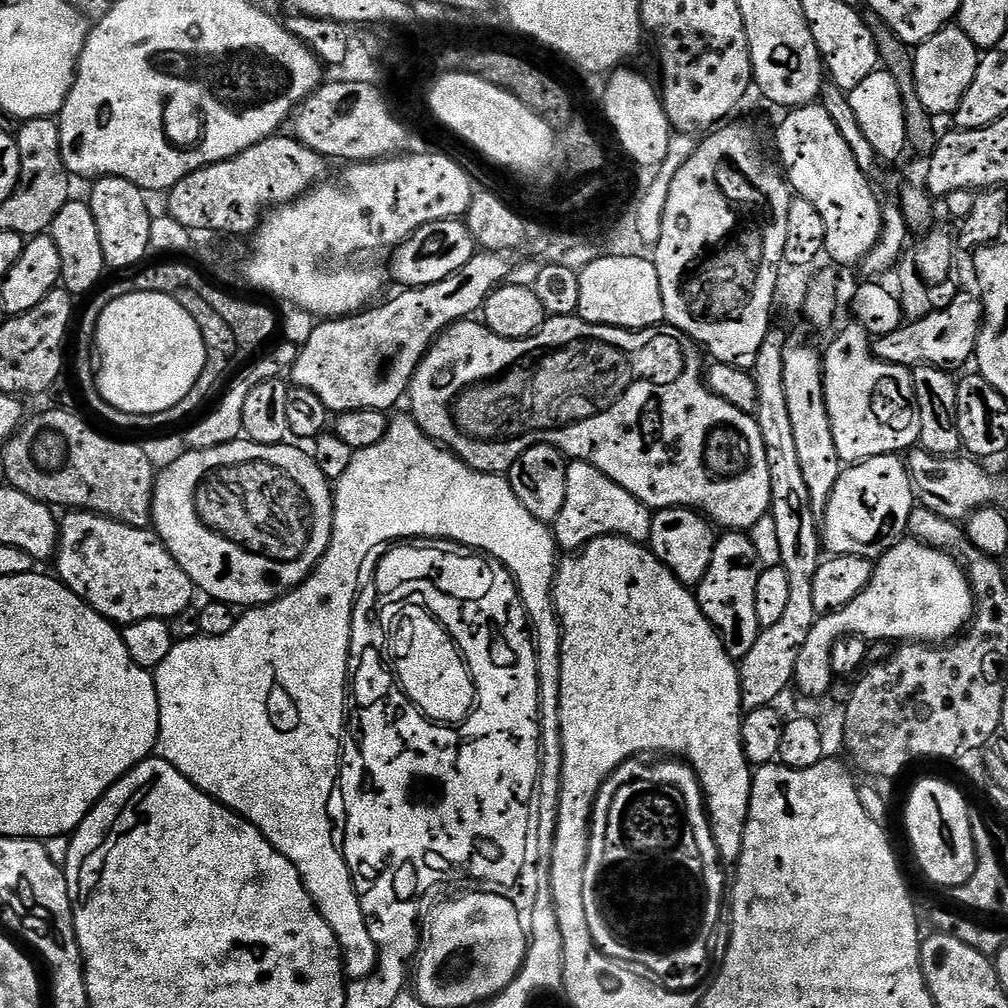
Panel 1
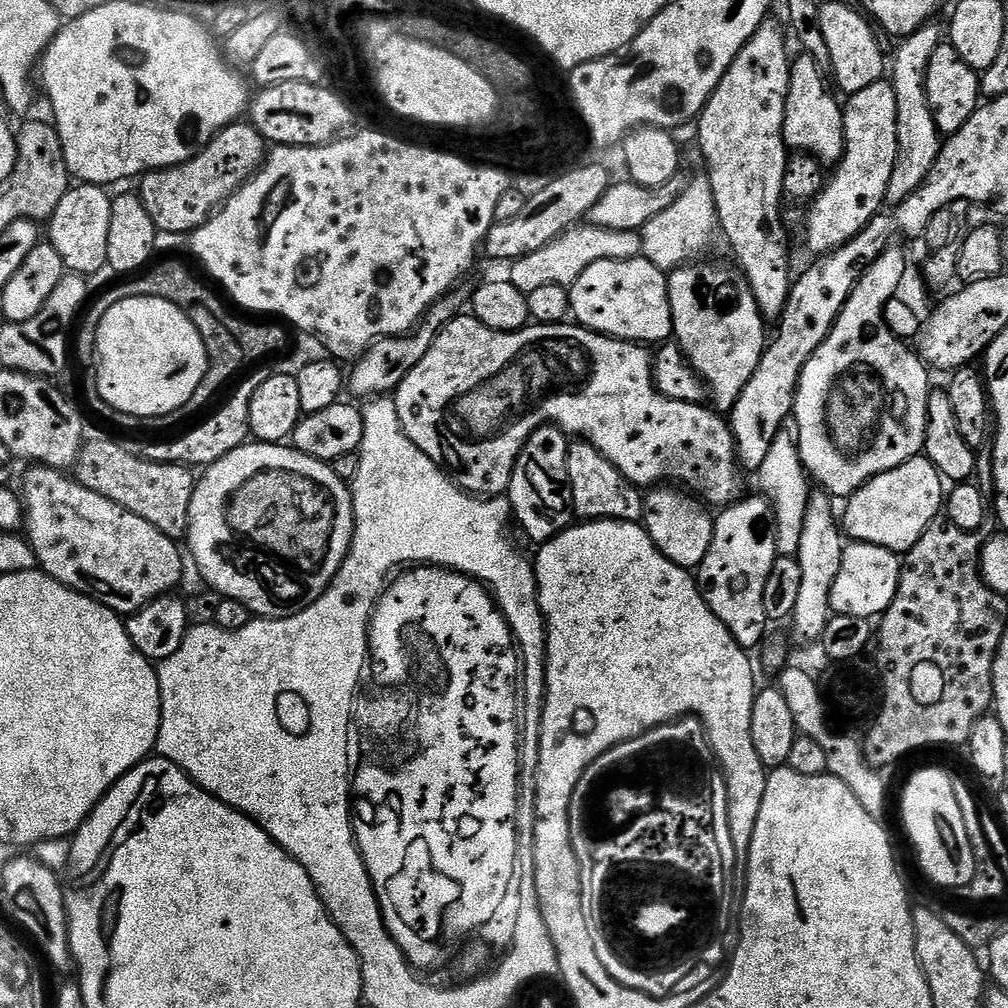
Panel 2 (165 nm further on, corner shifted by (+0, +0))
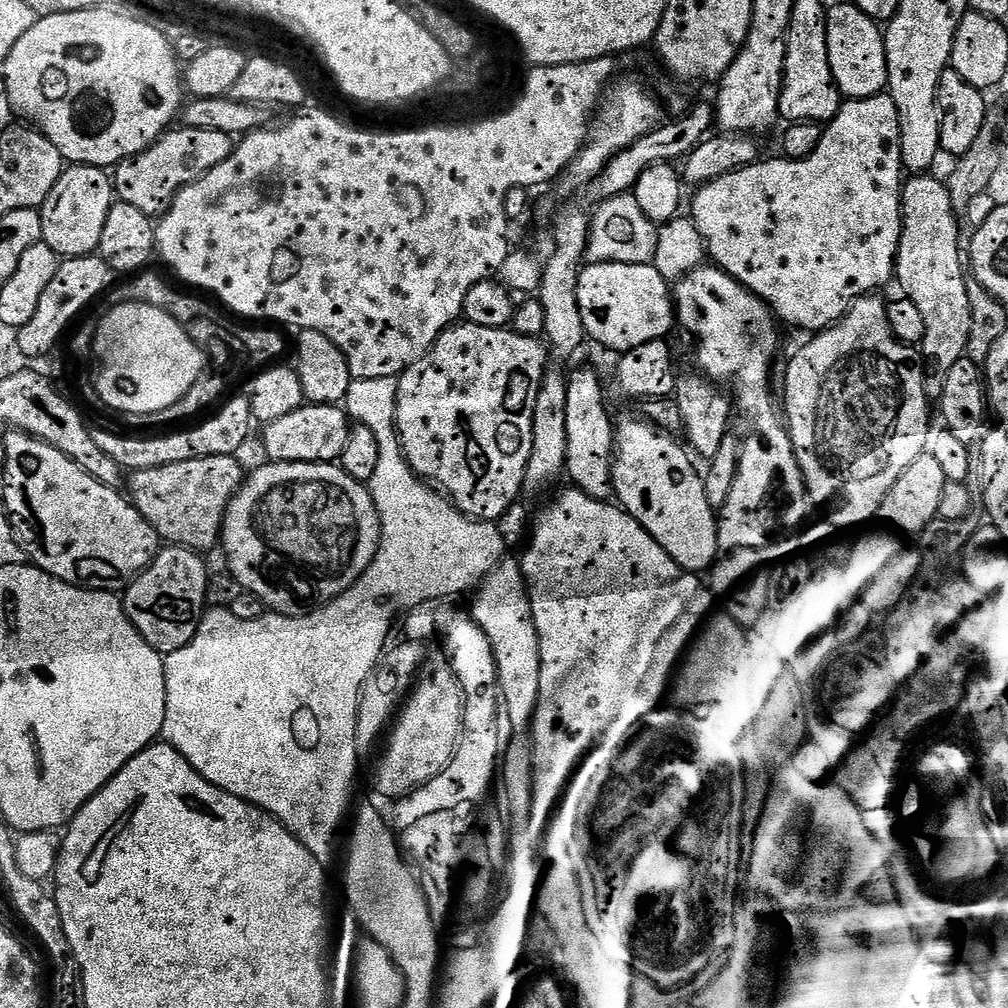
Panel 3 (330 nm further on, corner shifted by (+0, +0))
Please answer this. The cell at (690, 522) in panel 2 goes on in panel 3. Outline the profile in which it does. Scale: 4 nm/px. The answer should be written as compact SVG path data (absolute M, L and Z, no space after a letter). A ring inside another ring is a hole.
M644 418L619 421L614 431L612 491L619 507L629 512L678 566L687 572L707 573L722 552L718 546L718 512L706 502L704 477L696 473L693 457L672 437L675 435Z

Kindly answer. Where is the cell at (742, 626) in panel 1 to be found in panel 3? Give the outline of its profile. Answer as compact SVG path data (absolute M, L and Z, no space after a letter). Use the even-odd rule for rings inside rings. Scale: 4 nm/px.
M699 266L686 273L675 281L671 293L675 323L679 327L681 324L696 339L699 371L709 380L727 386L734 397L735 407L752 415L752 433L749 434L748 441L745 439L740 445L740 461L736 467L730 498L726 498L723 508L718 512L718 546L727 551L710 569L710 588L722 601L723 611L737 624L756 626L761 623L759 620L763 618L764 612L769 611L769 573L766 570L789 555L788 543L799 530L800 523L802 528L805 523L804 511L810 508L808 487L804 485L804 475L798 466L792 439L788 437L788 429L778 411L778 400L772 390L772 363L775 362L776 351L780 348L780 332L776 329L778 321L764 301L743 288L729 272L723 272L715 266Z

